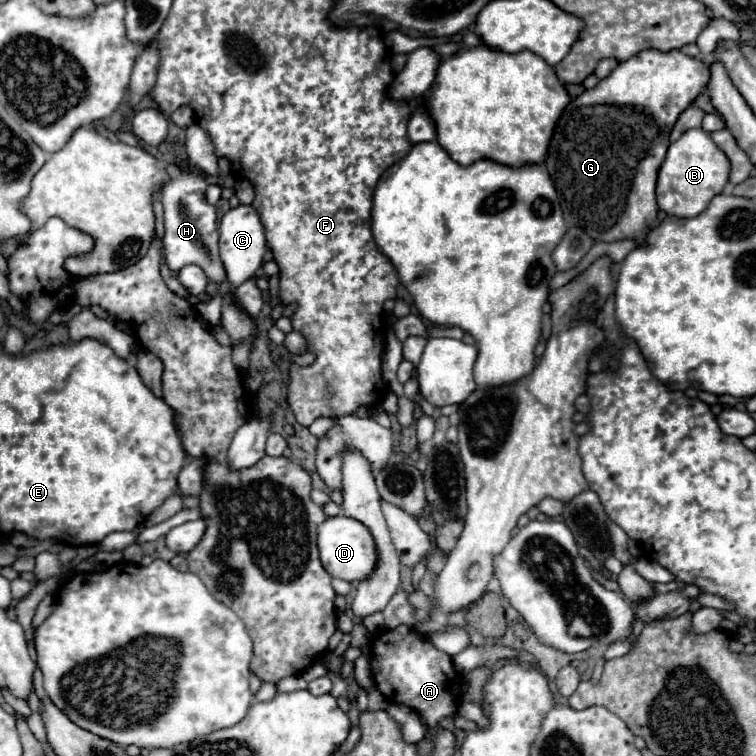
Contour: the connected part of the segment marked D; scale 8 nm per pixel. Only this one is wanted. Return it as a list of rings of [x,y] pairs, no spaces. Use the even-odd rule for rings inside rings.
[[[342,514],[326,518],[318,526],[318,550],[320,550],[320,560],[324,570],[340,580],[360,582],[368,578],[368,574],[372,574],[376,566],[376,546],[370,530],[364,524],[356,522],[354,518],[346,518]]]

